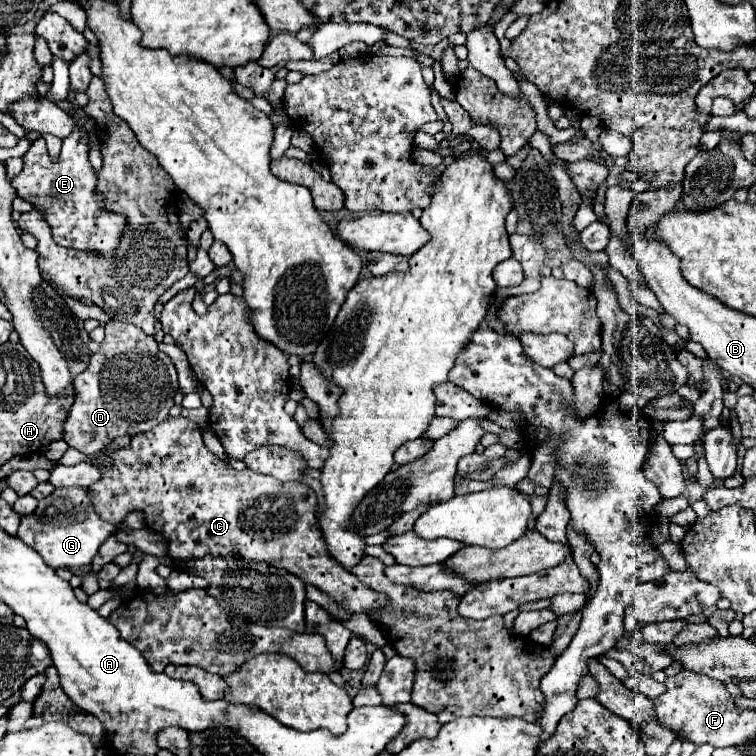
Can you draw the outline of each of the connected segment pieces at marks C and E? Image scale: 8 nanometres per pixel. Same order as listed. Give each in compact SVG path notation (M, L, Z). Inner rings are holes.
M168 416L152 430L134 436L128 448L110 452L110 466L102 468L98 464L98 456L88 456L86 462L92 462L102 472L102 478L88 488L98 516L118 526L126 518L126 514L134 510L144 512L146 526L152 532L164 536L164 540L168 542L168 556L174 560L196 560L204 558L206 554L238 556L248 562L266 562L274 568L284 568L290 574L300 576L306 584L316 586L332 600L340 600L340 604L354 614L378 612L388 604L388 596L384 596L382 592L374 592L372 588L362 584L350 570L338 564L330 556L328 544L324 552L324 536L316 524L316 494L310 486L306 486L304 482L280 482L272 476L256 474L248 468L234 470L204 446L202 435L200 426L192 420L184 416Z
M78 114L74 116L74 122L78 128L68 138L64 138L60 160L52 162L46 154L44 142L34 142L24 154L24 168L12 180L12 186L16 188L20 198L28 200L34 208L40 208L46 214L46 222L58 246L112 256L124 232L124 218L120 214L104 212L102 200L94 190L96 174L88 162L86 128L82 126Z

